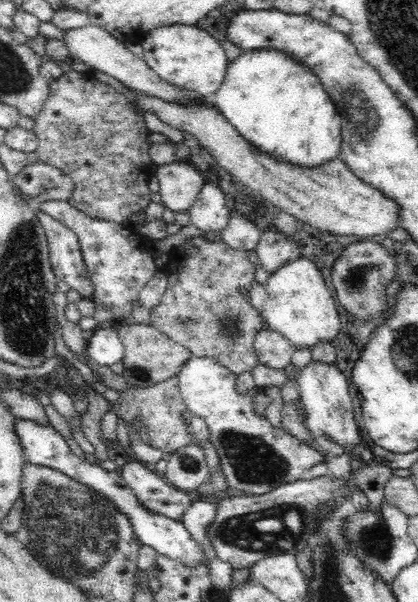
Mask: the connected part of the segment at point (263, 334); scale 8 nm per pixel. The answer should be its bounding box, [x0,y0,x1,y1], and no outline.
[254,329,296,370]

